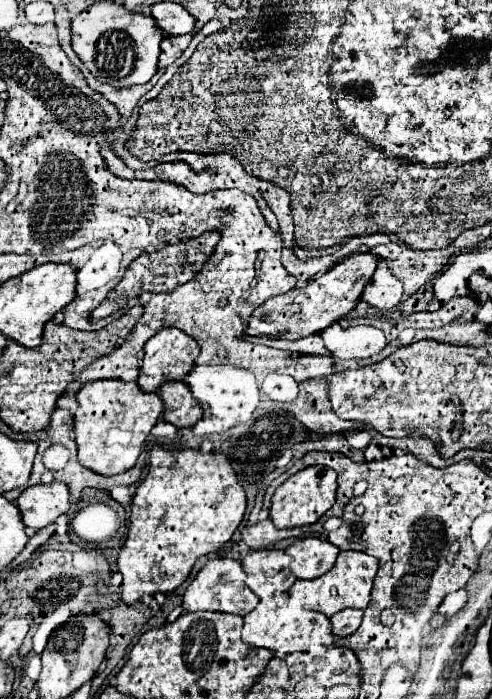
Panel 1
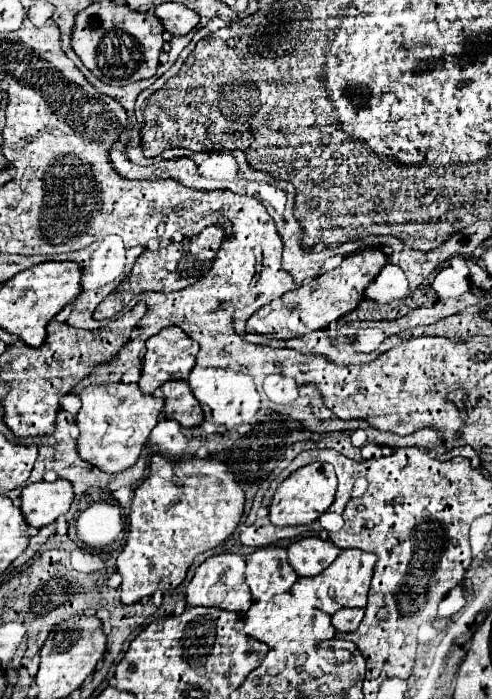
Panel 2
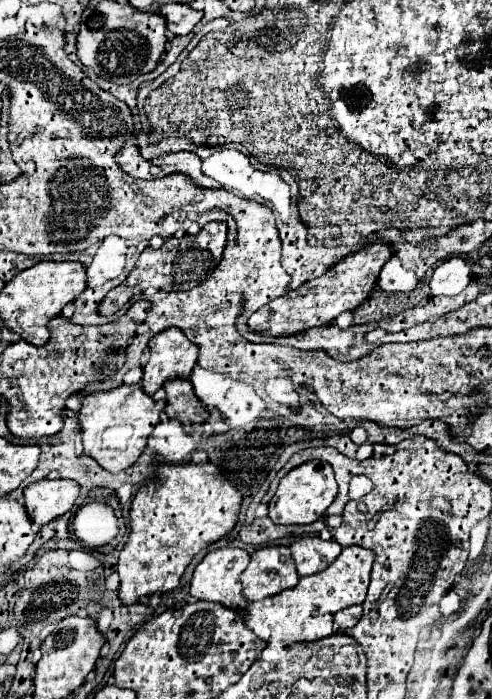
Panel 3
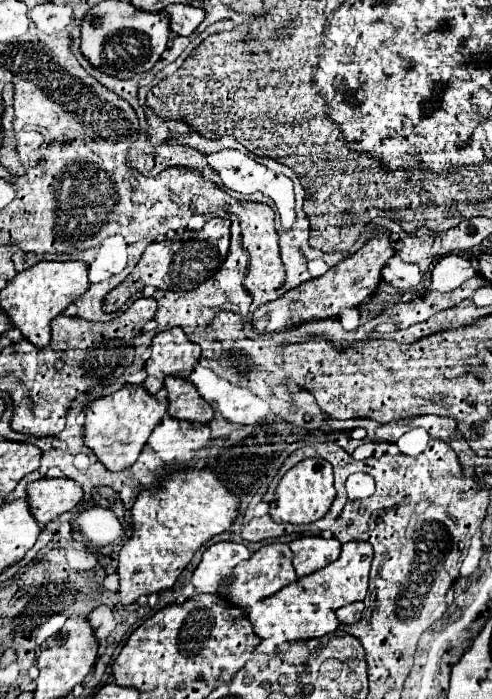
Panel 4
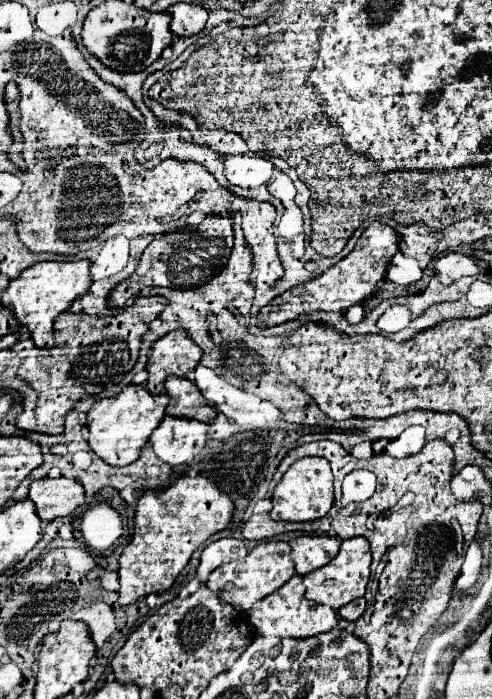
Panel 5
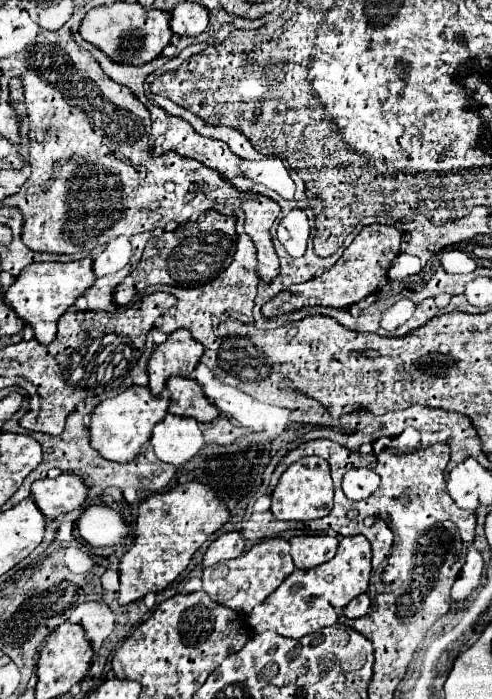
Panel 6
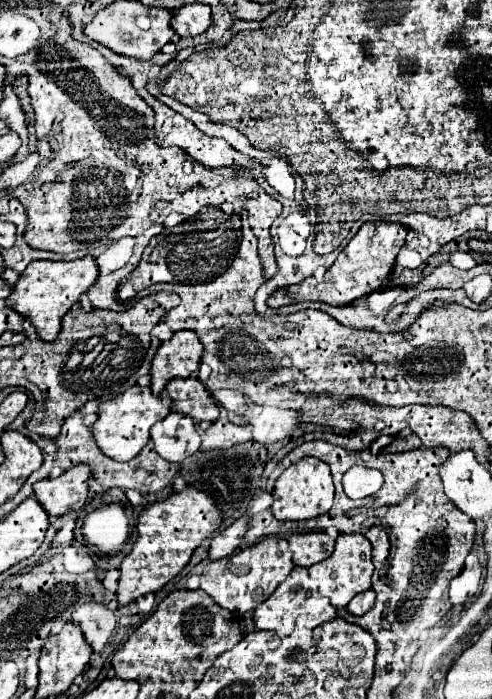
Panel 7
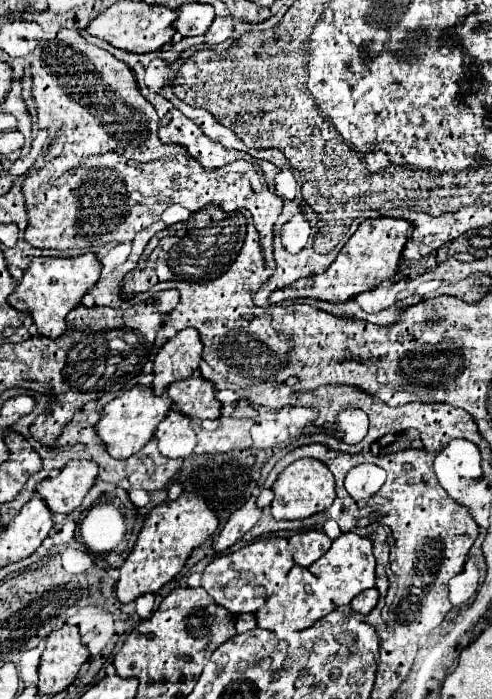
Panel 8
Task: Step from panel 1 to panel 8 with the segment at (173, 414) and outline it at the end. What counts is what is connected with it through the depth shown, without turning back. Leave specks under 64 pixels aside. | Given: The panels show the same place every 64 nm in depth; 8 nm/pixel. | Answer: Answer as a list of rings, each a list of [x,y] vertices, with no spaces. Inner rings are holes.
[[[200,374],[170,384],[168,396],[172,398],[172,410],[190,418],[216,420],[220,416],[222,404],[216,400],[216,386]]]

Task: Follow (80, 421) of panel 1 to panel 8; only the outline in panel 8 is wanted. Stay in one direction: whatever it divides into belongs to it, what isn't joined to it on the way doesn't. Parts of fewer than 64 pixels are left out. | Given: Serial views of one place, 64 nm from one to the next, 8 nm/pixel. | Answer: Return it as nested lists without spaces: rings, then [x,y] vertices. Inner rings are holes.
[[[134,386],[128,392],[124,392],[122,396],[110,400],[104,406],[104,410],[100,414],[102,418],[96,424],[98,436],[104,440],[108,452],[112,456],[116,456],[116,458],[128,458],[128,456],[136,454],[140,448],[144,448],[150,442],[150,438],[154,436],[156,426],[168,414],[170,404],[172,404],[172,400],[154,396],[154,392],[152,392],[150,386]]]

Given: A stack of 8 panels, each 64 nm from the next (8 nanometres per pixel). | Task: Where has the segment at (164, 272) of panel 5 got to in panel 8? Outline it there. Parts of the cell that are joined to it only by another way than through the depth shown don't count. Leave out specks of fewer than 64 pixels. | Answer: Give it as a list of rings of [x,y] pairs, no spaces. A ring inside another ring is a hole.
[[[208,204],[194,212],[188,220],[168,226],[150,238],[142,258],[134,270],[124,276],[122,290],[128,294],[148,292],[154,284],[164,280],[210,282],[222,276],[242,250],[246,238],[246,218],[242,212],[224,212],[220,206]]]

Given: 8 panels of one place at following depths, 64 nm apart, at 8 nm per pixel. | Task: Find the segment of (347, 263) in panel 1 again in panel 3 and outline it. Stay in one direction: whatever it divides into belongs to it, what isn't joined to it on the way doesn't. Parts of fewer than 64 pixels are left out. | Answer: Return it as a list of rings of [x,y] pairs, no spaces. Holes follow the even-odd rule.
[[[378,242],[378,244],[364,246],[362,250],[350,254],[348,258],[344,258],[342,262],[332,266],[324,276],[308,280],[302,286],[298,286],[296,290],[290,290],[288,294],[274,298],[272,302],[258,308],[250,316],[248,328],[252,332],[270,332],[272,336],[290,336],[290,334],[302,332],[306,328],[312,328],[312,326],[330,324],[332,320],[336,320],[338,314],[358,308],[372,294],[372,290],[378,282],[378,274],[382,270],[382,266],[390,260],[390,256],[392,256],[392,252],[390,252],[388,244]]]

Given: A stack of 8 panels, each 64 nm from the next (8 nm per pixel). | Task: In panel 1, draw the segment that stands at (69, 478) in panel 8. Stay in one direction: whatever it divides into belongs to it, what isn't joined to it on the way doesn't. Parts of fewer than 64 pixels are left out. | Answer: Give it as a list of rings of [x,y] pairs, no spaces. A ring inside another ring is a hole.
[[[64,482],[28,486],[16,500],[22,522],[34,530],[52,524],[70,508],[70,492]]]

